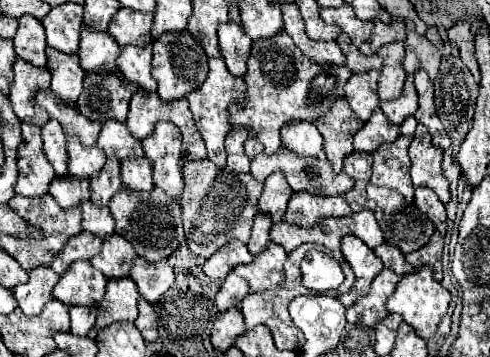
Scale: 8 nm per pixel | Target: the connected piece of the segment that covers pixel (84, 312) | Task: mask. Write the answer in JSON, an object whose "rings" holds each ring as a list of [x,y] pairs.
{"rings":[[[70,307],[70,331],[74,335],[88,335],[88,331],[96,323],[96,309],[94,307]]]}

